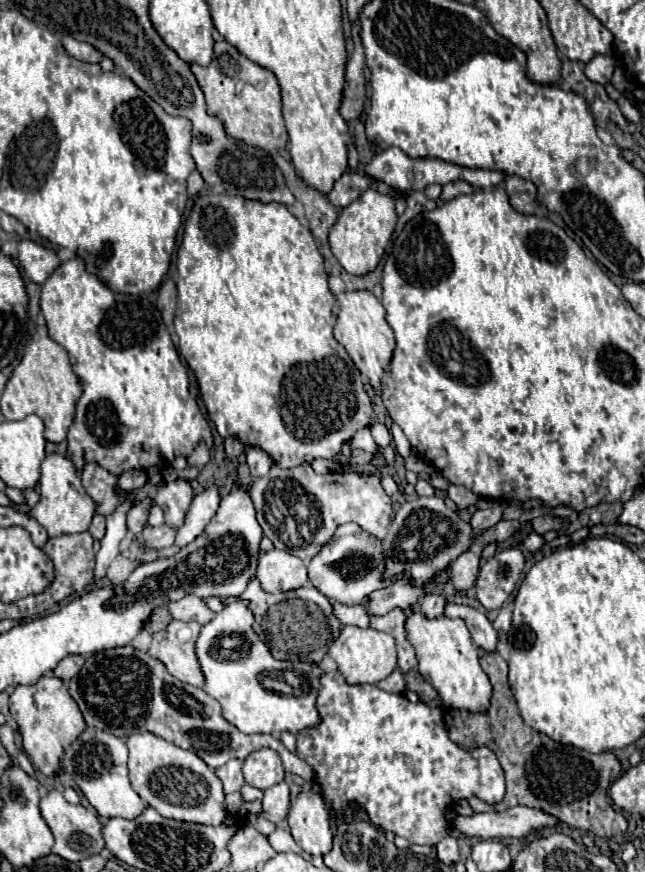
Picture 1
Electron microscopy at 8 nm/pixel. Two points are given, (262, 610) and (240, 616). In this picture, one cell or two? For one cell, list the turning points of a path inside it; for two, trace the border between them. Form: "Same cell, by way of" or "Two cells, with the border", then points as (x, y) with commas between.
Two cells, with the border (239, 598), (249, 603), (249, 608), (254, 618), (252, 629), (267, 644), (272, 655), (277, 660), (293, 662), (304, 660), (320, 666)

